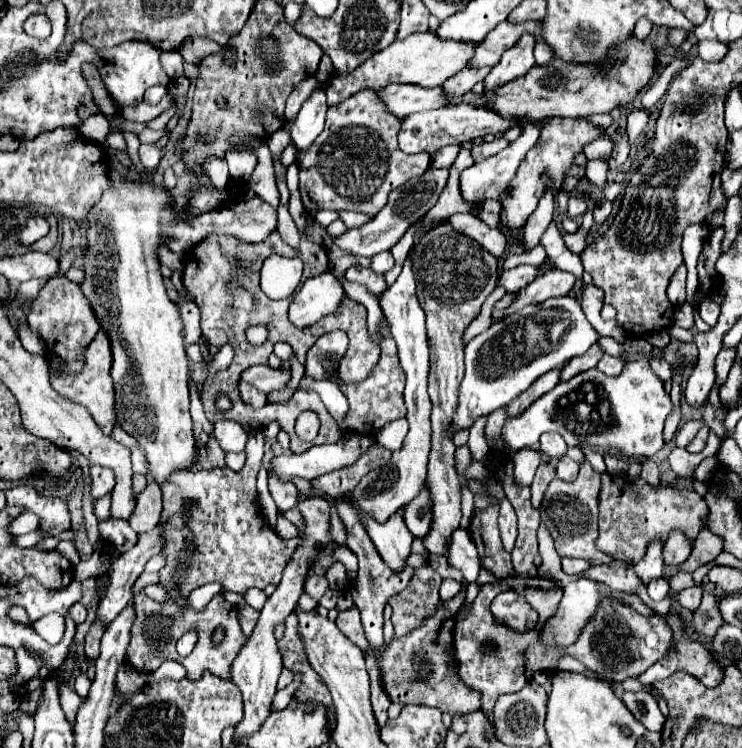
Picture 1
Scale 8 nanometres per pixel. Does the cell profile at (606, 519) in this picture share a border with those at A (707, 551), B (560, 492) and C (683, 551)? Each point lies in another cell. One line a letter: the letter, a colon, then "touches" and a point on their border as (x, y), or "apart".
A: touches (699, 533)
B: touches (597, 518)
C: touches (680, 531)

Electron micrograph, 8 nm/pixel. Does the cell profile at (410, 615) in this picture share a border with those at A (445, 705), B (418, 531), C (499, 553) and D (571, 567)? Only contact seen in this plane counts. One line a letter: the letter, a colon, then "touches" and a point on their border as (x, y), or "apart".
A: touches (420, 624)
B: apart
C: apart
D: apart

